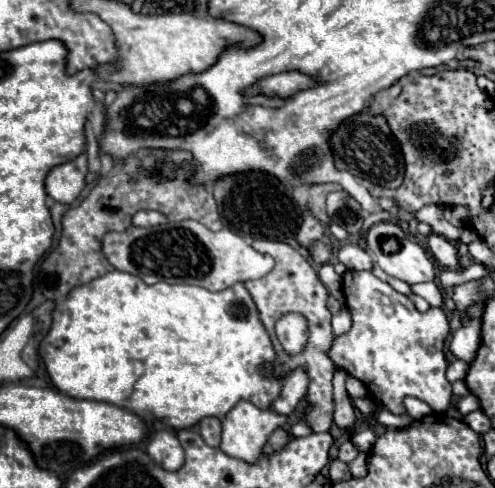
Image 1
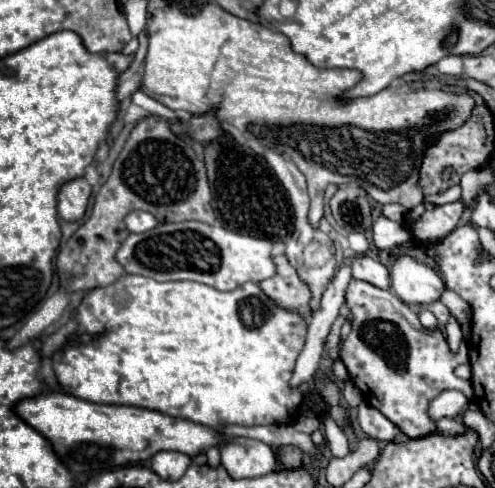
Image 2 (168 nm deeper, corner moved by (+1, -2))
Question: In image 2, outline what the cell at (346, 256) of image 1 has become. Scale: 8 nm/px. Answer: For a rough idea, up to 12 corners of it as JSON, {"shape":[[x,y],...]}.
{"shape":[[371,256],[351,260],[353,278],[389,288],[389,270]]}

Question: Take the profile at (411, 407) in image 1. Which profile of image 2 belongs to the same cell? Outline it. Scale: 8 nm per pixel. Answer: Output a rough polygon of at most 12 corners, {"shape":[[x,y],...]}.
{"shape":[[445,390],[429,404],[429,418],[457,418],[467,408],[459,390]]}

